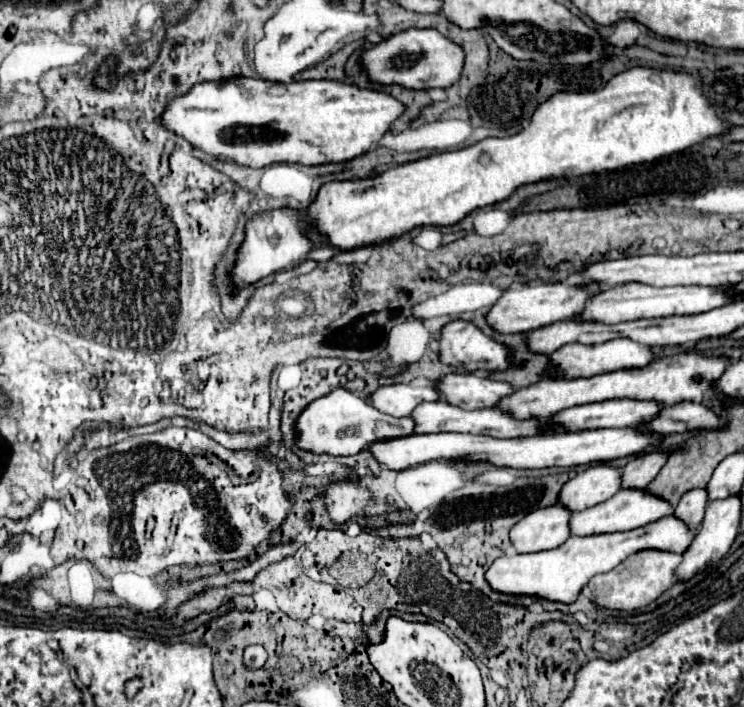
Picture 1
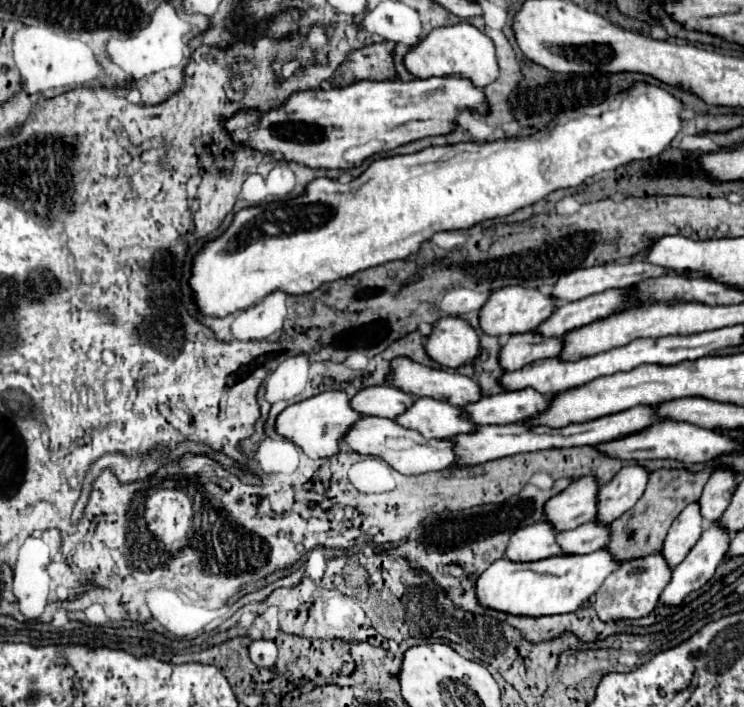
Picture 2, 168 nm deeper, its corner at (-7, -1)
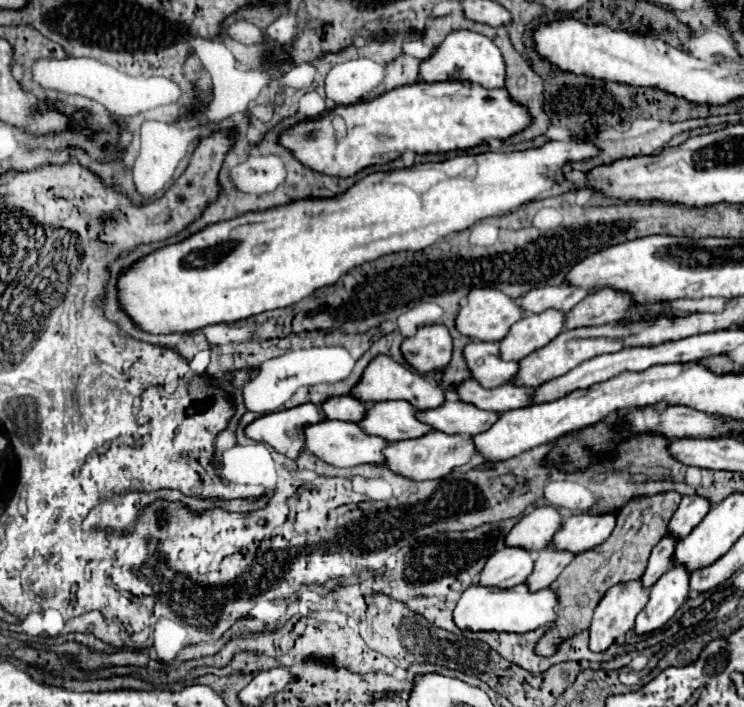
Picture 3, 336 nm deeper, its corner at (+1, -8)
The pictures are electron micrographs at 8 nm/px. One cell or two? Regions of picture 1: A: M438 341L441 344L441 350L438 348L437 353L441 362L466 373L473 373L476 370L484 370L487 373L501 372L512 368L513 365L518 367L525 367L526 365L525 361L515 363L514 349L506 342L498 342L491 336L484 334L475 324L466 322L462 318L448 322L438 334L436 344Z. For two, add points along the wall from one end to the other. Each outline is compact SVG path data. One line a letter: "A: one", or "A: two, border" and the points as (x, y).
A: one

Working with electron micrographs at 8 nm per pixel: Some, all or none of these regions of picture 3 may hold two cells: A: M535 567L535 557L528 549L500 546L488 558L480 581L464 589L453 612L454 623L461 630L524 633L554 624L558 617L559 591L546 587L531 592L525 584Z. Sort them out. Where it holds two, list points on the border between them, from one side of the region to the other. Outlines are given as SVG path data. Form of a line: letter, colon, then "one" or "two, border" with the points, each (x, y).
A: two, border (478, 583), (497, 584), (500, 587), (510, 587), (513, 584), (524, 583)

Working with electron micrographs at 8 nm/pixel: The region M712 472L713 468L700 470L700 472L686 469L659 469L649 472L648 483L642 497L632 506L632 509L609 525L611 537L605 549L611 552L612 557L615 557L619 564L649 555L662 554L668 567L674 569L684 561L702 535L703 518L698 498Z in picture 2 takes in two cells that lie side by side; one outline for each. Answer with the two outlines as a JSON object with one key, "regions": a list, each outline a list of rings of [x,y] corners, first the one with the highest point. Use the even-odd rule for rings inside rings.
{"regions":[[[[713,468],[700,470],[700,472],[691,472],[686,469],[659,469],[649,472],[648,483],[642,497],[632,506],[632,509],[629,509],[620,518],[616,518],[616,521],[609,525],[611,537],[605,549],[611,552],[612,557],[615,557],[619,564],[649,555],[661,554],[664,538],[674,519],[687,505],[698,502],[704,485],[706,485],[712,472]]],[[[698,502],[687,505],[674,519],[664,538],[661,552],[668,567],[674,569],[679,563],[682,563],[690,553],[690,549],[699,541],[703,532],[702,520]]]]}

